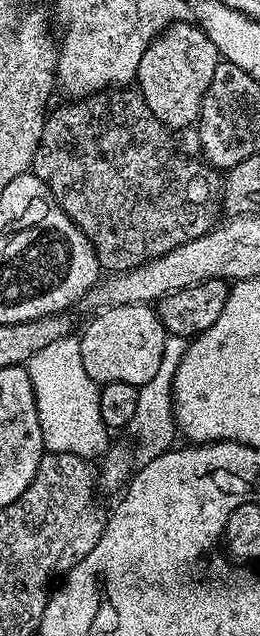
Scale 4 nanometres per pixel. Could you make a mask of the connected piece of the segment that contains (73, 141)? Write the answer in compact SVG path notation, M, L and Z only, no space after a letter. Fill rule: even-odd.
M114 88L103 90L100 94L92 94L89 98L78 98L66 101L66 103L66 106L59 107L54 114L52 111L46 117L43 124L43 136L39 136L39 148L35 148L31 173L39 180L43 180L43 184L47 184L47 188L51 192L51 196L55 196L59 208L63 208L63 212L78 226L83 232L83 236L87 236L102 271L129 270L129 262L141 266L153 258L163 256L167 252L203 236L208 230L212 230L214 226L218 225L217 210L219 214L223 206L222 199L219 197L223 190L222 175L204 161L183 155L176 149L170 131L157 119L155 112L151 112L151 108L147 108L147 100L143 100L140 90L136 88Z

